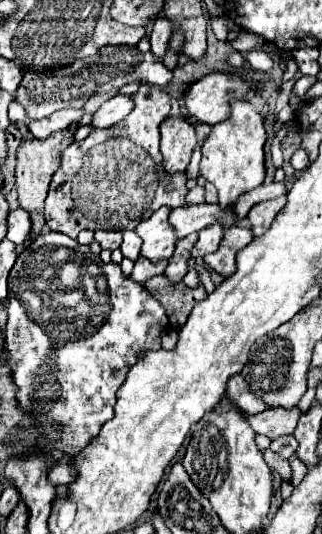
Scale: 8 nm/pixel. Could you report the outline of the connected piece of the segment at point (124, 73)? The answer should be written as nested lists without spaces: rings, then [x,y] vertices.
[[[114,45],[114,47],[102,47],[98,53],[94,53],[92,57],[80,59],[78,63],[70,63],[66,67],[54,69],[54,71],[42,71],[42,73],[34,73],[28,71],[22,77],[22,83],[16,91],[16,101],[26,109],[28,117],[32,119],[44,119],[48,115],[52,115],[54,111],[60,109],[82,109],[84,103],[96,95],[96,93],[104,93],[110,89],[120,89],[130,81],[140,79],[142,83],[150,83],[150,85],[168,85],[172,79],[172,71],[162,63],[162,59],[158,59],[154,53],[142,53],[136,47],[130,45]]]

